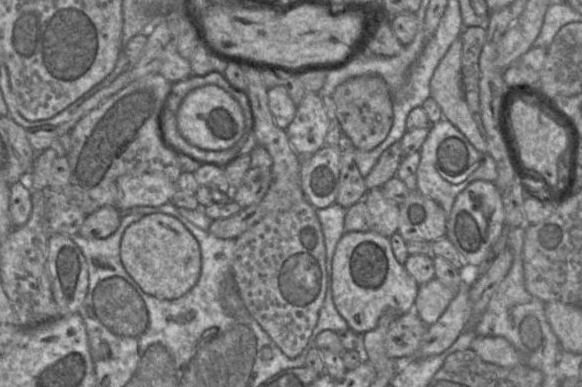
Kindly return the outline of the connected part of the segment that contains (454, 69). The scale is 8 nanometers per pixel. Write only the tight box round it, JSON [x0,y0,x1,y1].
[430,36,487,153]

